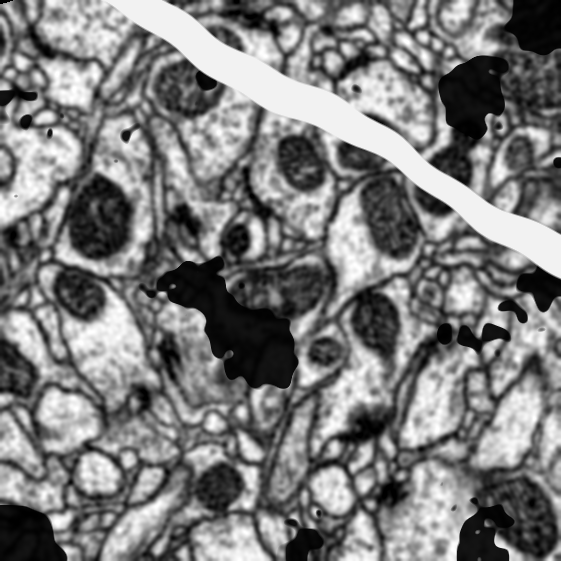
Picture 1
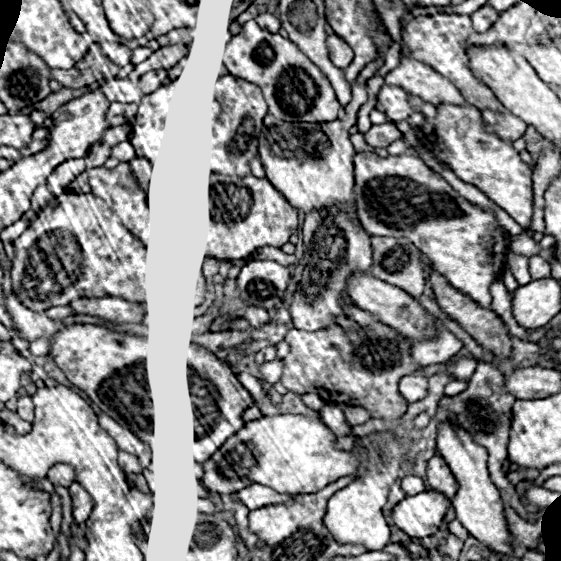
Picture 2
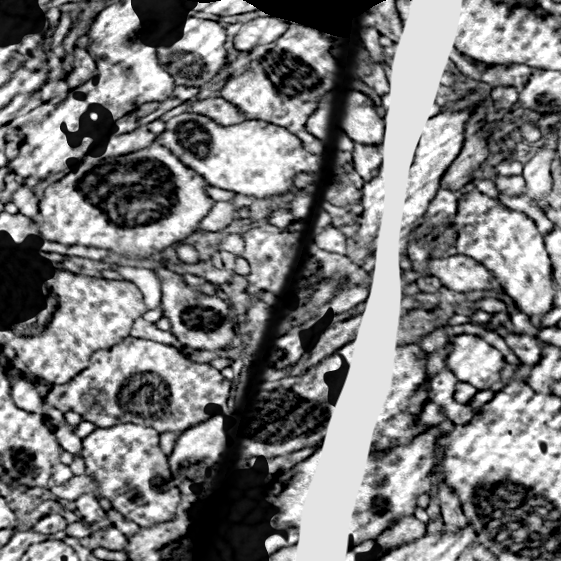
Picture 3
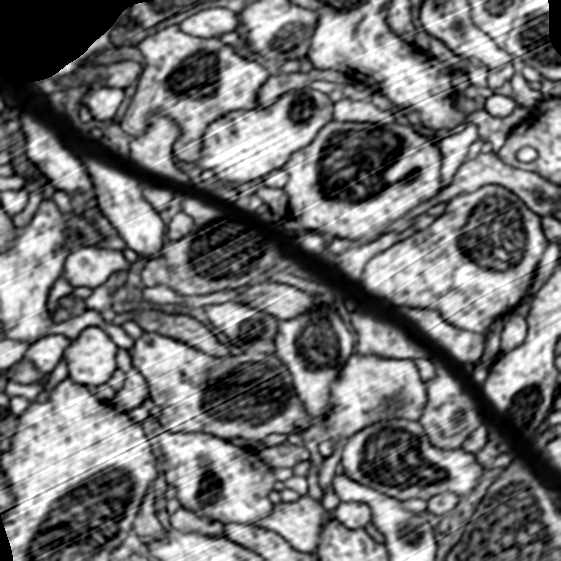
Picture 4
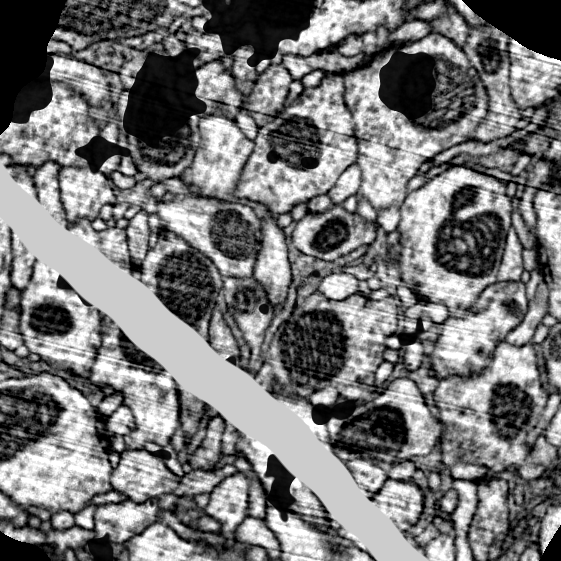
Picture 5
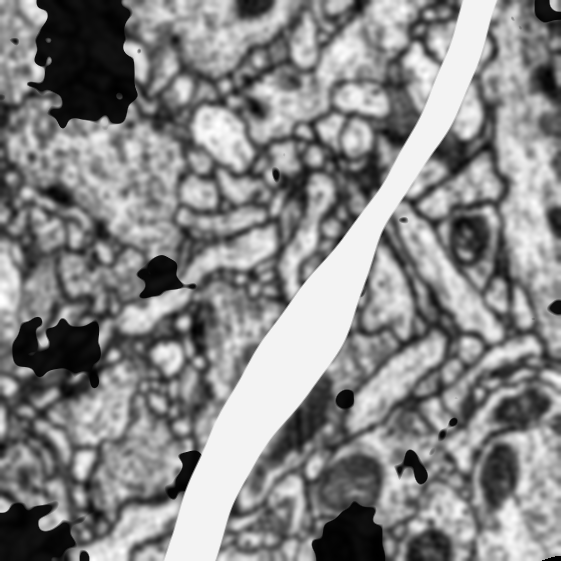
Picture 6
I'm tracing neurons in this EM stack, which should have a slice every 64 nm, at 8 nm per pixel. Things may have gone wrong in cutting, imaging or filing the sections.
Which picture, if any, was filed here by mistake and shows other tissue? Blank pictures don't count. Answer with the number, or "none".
6

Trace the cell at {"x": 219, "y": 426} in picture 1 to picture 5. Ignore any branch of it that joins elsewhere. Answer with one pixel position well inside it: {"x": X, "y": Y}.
{"x": 323, "y": 397}

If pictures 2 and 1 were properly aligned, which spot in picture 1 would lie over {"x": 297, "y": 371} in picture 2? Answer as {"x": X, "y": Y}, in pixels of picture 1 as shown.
{"x": 177, "y": 318}

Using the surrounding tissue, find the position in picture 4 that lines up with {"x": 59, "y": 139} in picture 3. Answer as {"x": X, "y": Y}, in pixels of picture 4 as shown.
{"x": 419, "y": 94}

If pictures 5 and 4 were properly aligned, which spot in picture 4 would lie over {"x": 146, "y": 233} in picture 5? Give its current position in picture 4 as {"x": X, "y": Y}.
{"x": 287, "y": 446}

